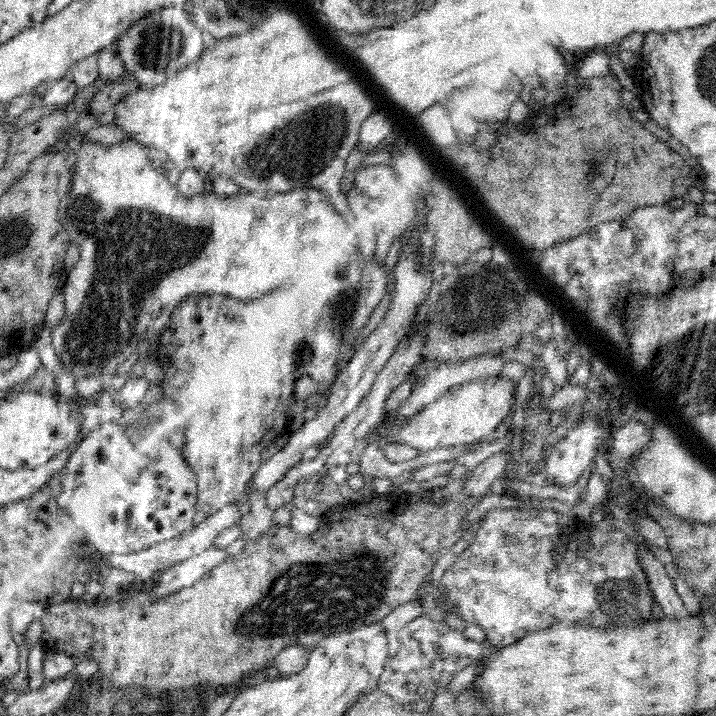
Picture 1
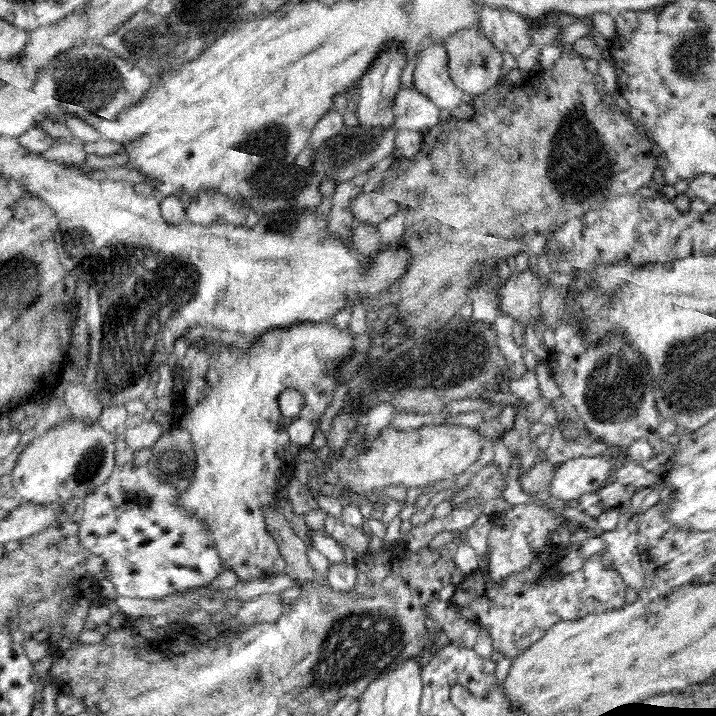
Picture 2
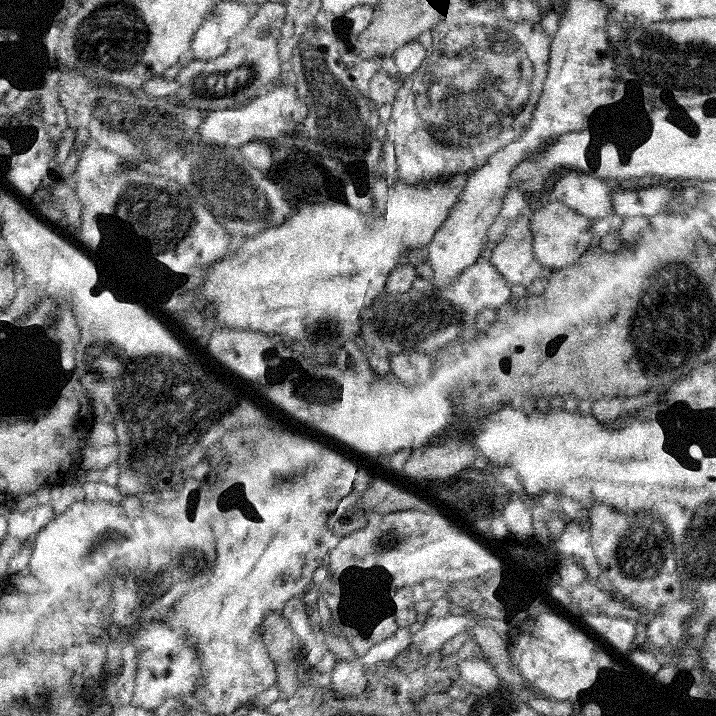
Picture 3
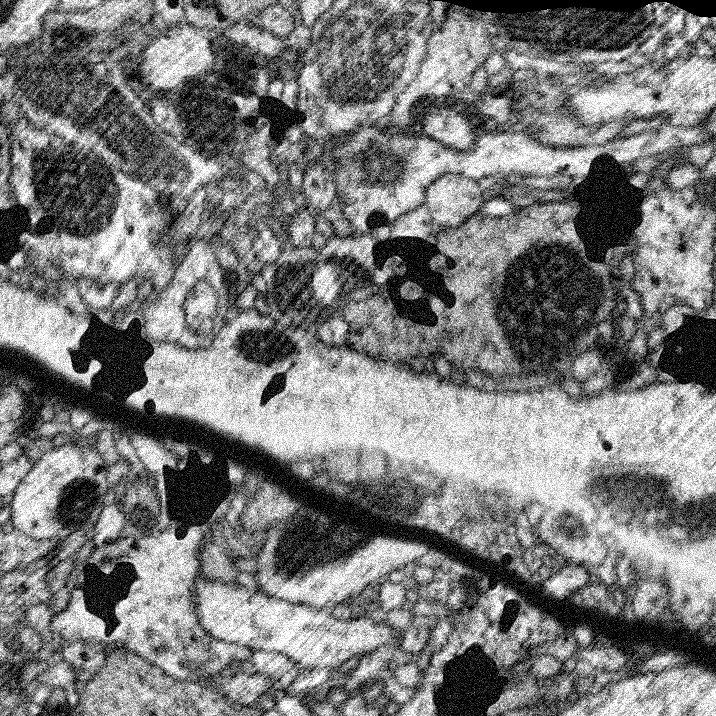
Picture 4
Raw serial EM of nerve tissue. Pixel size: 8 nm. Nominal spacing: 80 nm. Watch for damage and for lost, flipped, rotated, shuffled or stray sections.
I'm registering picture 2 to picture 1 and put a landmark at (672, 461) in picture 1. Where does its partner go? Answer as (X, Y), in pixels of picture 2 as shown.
(661, 494)

